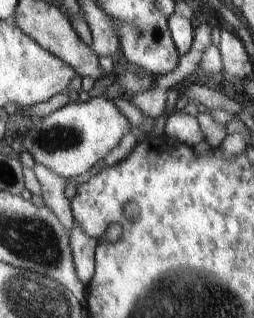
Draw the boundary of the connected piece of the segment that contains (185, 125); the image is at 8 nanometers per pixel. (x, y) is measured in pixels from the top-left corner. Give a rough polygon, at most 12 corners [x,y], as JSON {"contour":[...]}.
{"contour":[[177,110],[163,131],[187,147],[205,138],[197,120]]}

